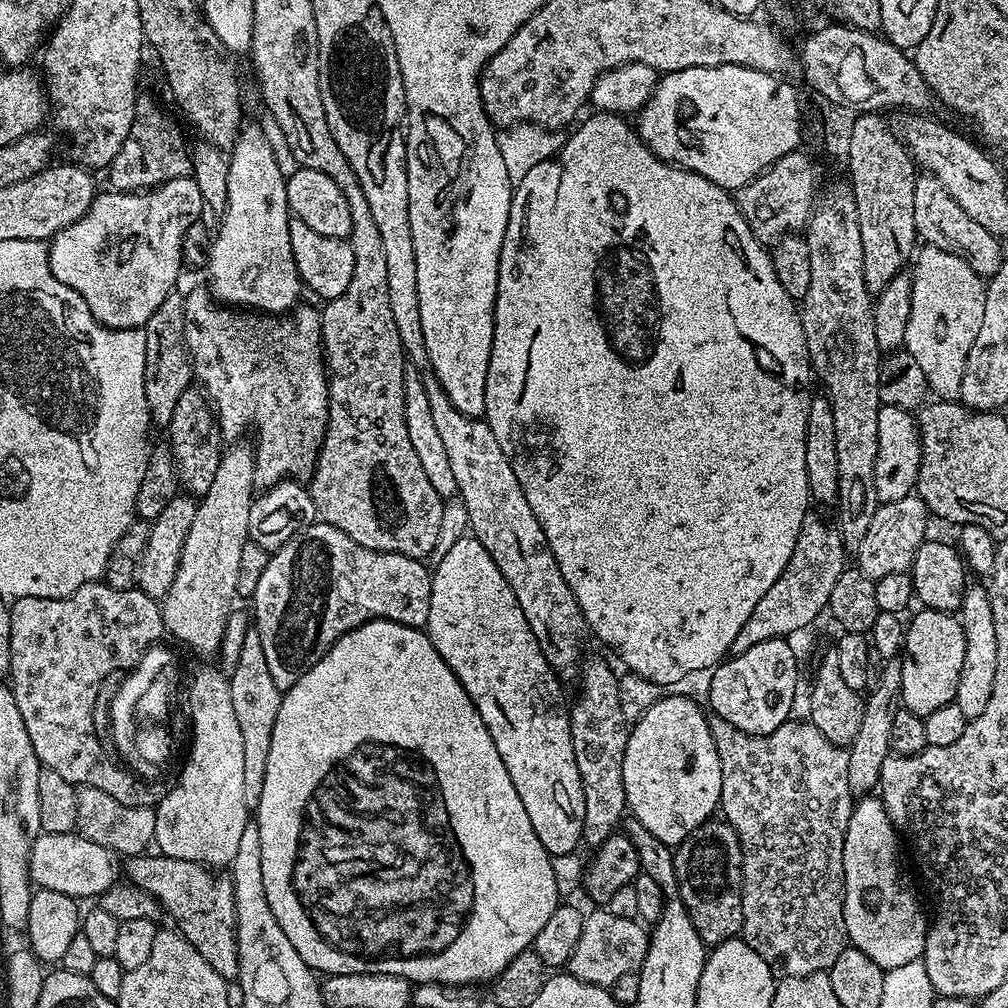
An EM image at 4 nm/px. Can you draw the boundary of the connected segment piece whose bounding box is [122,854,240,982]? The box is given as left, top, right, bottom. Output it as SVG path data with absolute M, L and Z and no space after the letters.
M141 854L123 861L122 872L127 883L137 884L146 894L160 903L165 913L172 915L175 927L210 962L225 982L232 982L240 975L240 963L236 961L236 911L234 890L227 875L214 878L203 864L195 864L182 858L163 854Z

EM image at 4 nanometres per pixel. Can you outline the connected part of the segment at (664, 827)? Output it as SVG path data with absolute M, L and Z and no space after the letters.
M661 695L660 700L654 702L654 706L650 706L650 710L646 710L646 714L642 714L642 718L631 725L626 742L626 754L622 758L622 782L624 783L624 803L627 811L635 820L642 822L642 826L646 826L646 830L650 830L650 834L654 834L654 838L658 838L662 844L679 846L695 828L700 828L708 820L713 819L714 813L719 809L722 794L722 762L716 749L713 725L711 723L708 725L703 710L690 697Z

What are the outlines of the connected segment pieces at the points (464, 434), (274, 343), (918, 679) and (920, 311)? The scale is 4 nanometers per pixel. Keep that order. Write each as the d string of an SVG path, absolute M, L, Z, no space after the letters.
M435 375L424 376L426 394L430 398L430 414L434 414L434 426L442 437L446 446L446 458L450 458L450 468L454 470L457 491L460 498L464 498L464 508L468 511L468 520L472 523L471 535L475 536L482 546L494 558L498 570L502 570L502 578L514 590L514 598L518 598L518 606L522 606L522 614L526 614L526 622L532 633L542 646L542 652L550 662L552 669L558 674L565 674L581 663L580 630L585 629L584 615L580 612L578 602L566 586L566 578L562 578L562 570L558 570L558 562L546 542L546 534L534 514L530 510L530 502L526 502L526 494L518 482L518 474L514 474L512 464L508 460L505 445L494 438L494 430L489 426L487 419L462 414L450 402L448 395Z
M204 292L186 296L184 346L194 361L195 383L204 387L216 407L214 423L225 441L242 435L251 424L256 427L257 489L267 490L287 479L309 481L328 431L330 410L321 313L300 308L296 320L279 320L276 314L248 315L252 316L211 304Z
M924 608L906 624L904 646L902 649L902 686L900 700L903 707L914 714L926 717L934 714L934 710L953 703L958 690L958 678L962 674L962 658L966 658L966 638L964 625L953 613L939 612L936 608Z
M922 248L915 253L910 268L912 305L904 348L907 355L922 366L929 389L941 400L955 401L962 390L966 354L970 354L970 346L974 346L974 338L978 338L978 326L982 326L982 310L986 310L986 284L961 256L941 248Z

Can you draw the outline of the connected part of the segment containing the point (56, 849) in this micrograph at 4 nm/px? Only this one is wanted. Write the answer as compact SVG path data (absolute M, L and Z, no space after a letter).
M41 831L40 835L33 839L26 859L28 875L36 888L58 890L58 894L66 894L73 898L99 897L118 880L117 857L107 848L72 832Z

